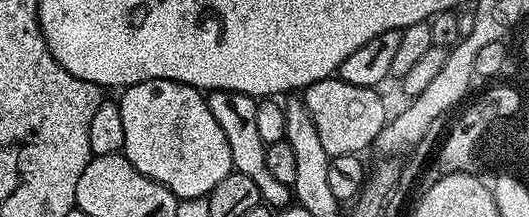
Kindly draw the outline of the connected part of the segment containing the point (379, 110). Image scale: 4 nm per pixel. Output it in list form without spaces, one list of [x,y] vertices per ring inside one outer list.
[[[337,75],[320,79],[305,89],[306,110],[308,115],[312,115],[312,123],[316,123],[316,131],[320,135],[320,143],[324,146],[324,151],[328,151],[330,158],[353,153],[362,155],[365,154],[366,148],[369,150],[373,146],[376,135],[380,135],[380,131],[386,126],[388,120],[386,105],[378,92],[377,88],[369,89],[356,87],[352,83],[344,83]]]

